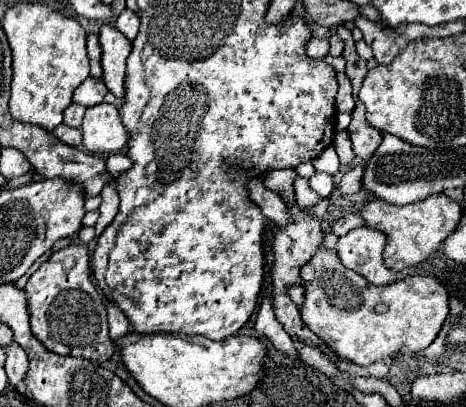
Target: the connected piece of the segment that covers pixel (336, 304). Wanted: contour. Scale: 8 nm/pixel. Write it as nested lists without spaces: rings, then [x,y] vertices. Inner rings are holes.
[[[321,246],[311,262],[301,268],[305,302],[301,318],[341,358],[367,366],[395,354],[425,350],[449,316],[449,294],[431,274],[415,274],[387,286],[373,286],[363,276],[347,270],[333,250]]]

